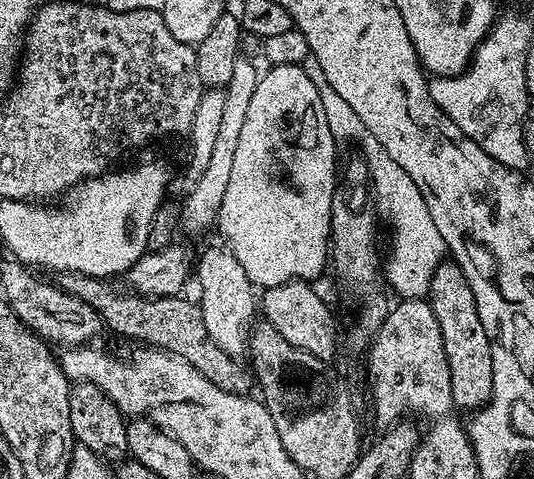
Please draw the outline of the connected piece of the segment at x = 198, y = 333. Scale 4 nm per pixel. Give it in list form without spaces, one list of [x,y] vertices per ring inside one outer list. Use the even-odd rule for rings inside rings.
[[[60,274],[58,284],[66,292],[70,292],[74,296],[78,296],[78,300],[86,300],[86,304],[90,304],[90,308],[94,308],[94,312],[98,312],[101,323],[105,327],[108,326],[116,334],[121,334],[124,338],[133,338],[136,344],[147,344],[156,347],[158,350],[166,352],[174,352],[174,356],[182,356],[182,360],[187,360],[193,368],[198,368],[198,372],[202,372],[202,376],[206,376],[206,380],[210,380],[210,384],[218,384],[218,388],[222,388],[231,394],[247,395],[248,390],[253,389],[254,378],[250,373],[247,365],[243,366],[243,361],[231,358],[226,352],[222,352],[222,348],[218,348],[218,344],[214,344],[214,340],[210,340],[210,332],[206,332],[206,323],[202,318],[202,312],[199,305],[195,301],[187,302],[184,296],[174,298],[145,298],[143,294],[135,292],[127,292],[128,294],[120,294],[120,290],[111,281],[102,278],[91,278],[85,274]]]

